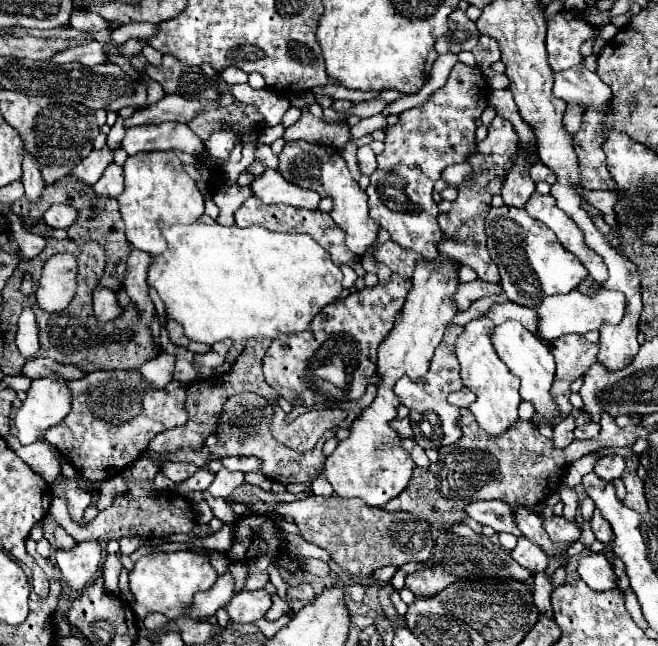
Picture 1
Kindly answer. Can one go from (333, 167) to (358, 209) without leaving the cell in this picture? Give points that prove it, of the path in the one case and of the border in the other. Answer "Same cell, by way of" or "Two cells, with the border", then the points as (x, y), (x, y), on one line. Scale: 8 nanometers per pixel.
Same cell, by way of (340, 190)

